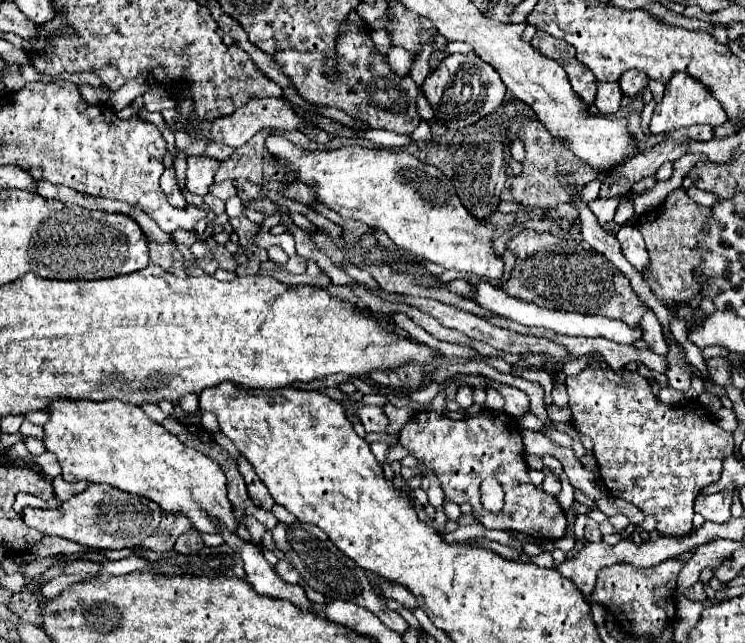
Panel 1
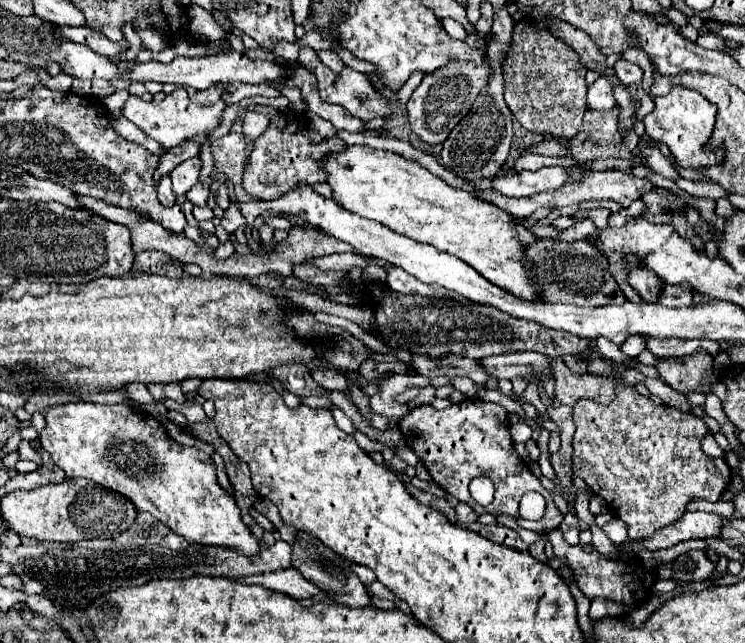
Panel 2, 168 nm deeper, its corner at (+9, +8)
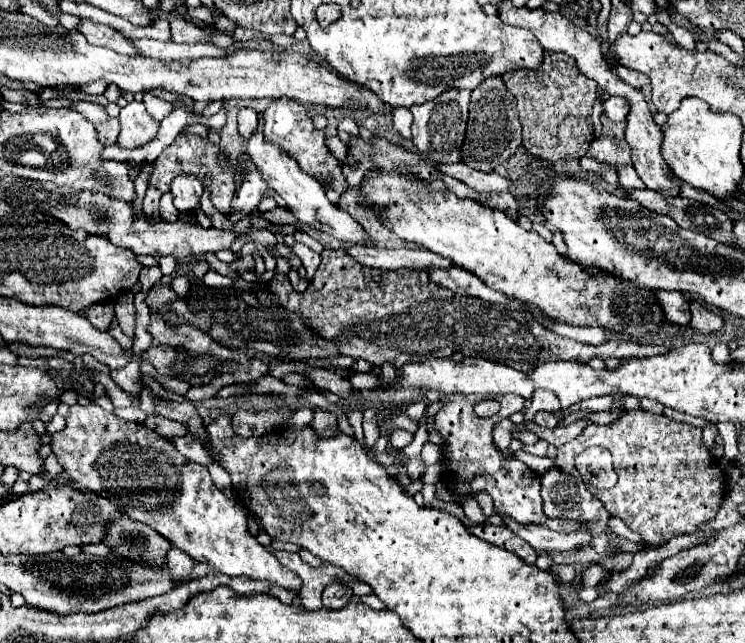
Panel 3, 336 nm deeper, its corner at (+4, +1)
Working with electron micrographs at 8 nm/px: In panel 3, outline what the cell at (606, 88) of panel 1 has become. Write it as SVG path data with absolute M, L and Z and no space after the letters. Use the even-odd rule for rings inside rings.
M609 97L603 107L611 121L625 121L629 115L629 103L625 97Z

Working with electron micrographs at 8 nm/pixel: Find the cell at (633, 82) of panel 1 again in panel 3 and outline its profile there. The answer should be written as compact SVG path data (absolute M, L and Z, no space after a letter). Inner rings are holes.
M617 67L617 69L615 69L615 73L617 73L617 75L619 75L627 85L631 85L633 89L641 89L643 85L647 85L647 83L649 83L649 77L647 77L647 75L639 73L639 71L633 71L633 69Z

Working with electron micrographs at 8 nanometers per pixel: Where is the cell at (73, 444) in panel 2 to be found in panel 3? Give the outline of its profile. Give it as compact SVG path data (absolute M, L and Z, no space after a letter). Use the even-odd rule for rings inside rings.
M73 405L67 417L63 431L53 433L53 453L61 461L67 475L79 485L81 491L93 491L107 497L117 505L119 511L127 513L131 519L141 521L161 533L177 549L185 551L193 561L207 563L213 571L223 575L245 575L251 579L267 579L273 585L279 585L289 591L301 589L301 579L283 567L271 549L265 549L257 539L247 531L247 515L241 501L229 501L211 481L207 467L185 459L167 439L147 429L141 423L131 423L117 419L113 413L101 409L99 405Z

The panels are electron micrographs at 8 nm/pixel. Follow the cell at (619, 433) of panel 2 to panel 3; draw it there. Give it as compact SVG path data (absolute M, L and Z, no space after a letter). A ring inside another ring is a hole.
M643 409L625 411L623 419L611 425L593 423L577 439L561 445L555 465L565 473L577 471L573 463L575 457L591 445L609 449L619 481L607 491L597 491L595 487L589 487L589 491L597 495L613 517L623 519L629 529L641 533L641 539L649 543L649 547L657 547L657 543L663 545L665 535L693 533L695 527L709 523L717 515L725 473L715 457L709 457L699 427Z

